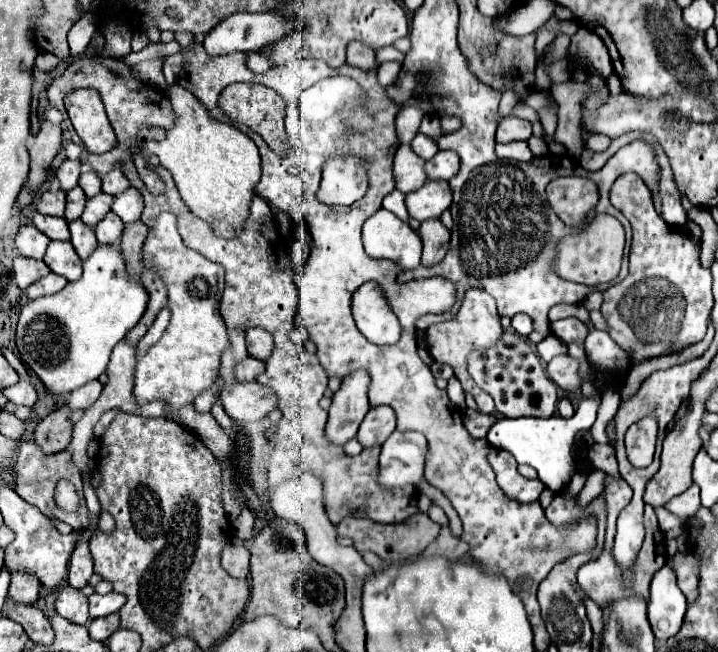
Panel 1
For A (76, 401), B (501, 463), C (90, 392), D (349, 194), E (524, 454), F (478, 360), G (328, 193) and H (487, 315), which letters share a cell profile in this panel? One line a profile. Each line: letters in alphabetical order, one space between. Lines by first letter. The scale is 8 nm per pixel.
A C
B
D G
E
F
H

